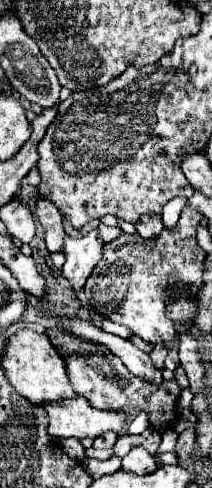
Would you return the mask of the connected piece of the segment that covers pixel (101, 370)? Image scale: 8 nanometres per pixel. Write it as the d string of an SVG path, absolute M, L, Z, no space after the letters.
M60 327L46 329L46 335L50 343L54 343L56 351L64 357L64 363L68 367L68 379L76 391L76 395L82 395L88 399L88 403L96 409L106 409L106 411L132 411L132 409L144 409L150 411L152 423L160 429L166 429L176 421L176 399L180 395L178 383L164 381L160 387L152 383L144 383L138 377L130 377L124 381L124 363L112 355L108 349L96 345L96 343L86 343L86 339L76 339L74 335L68 335L68 331L60 331Z

